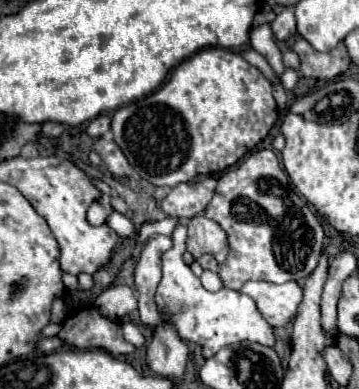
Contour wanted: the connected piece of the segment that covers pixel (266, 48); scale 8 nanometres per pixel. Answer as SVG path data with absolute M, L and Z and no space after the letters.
M269 25L255 27L255 29L251 31L249 45L269 61L269 65L273 67L273 71L275 71L277 75L283 73L285 65L283 65L283 61L281 61L281 51L279 51L279 47L275 45L275 39L273 39L273 33L271 33L271 27L269 27Z

